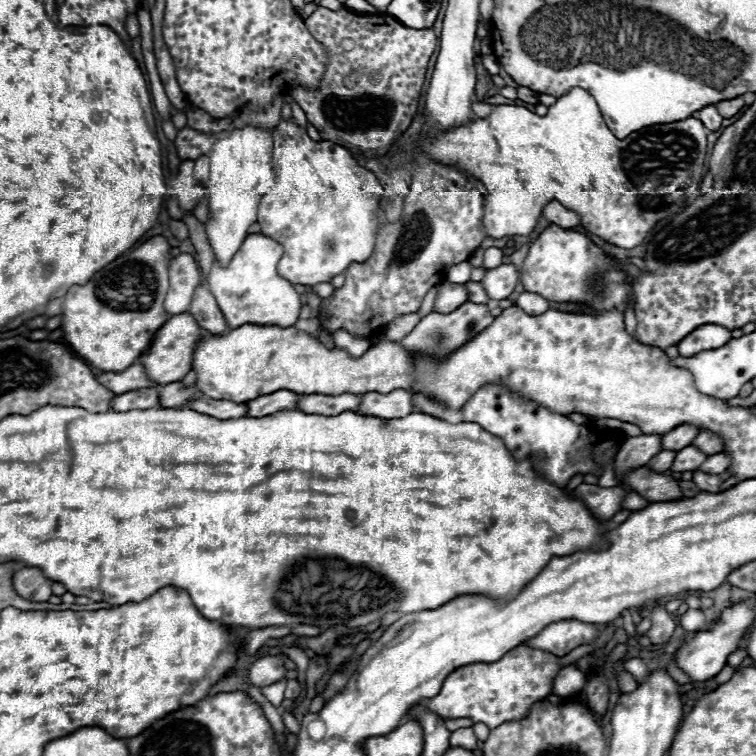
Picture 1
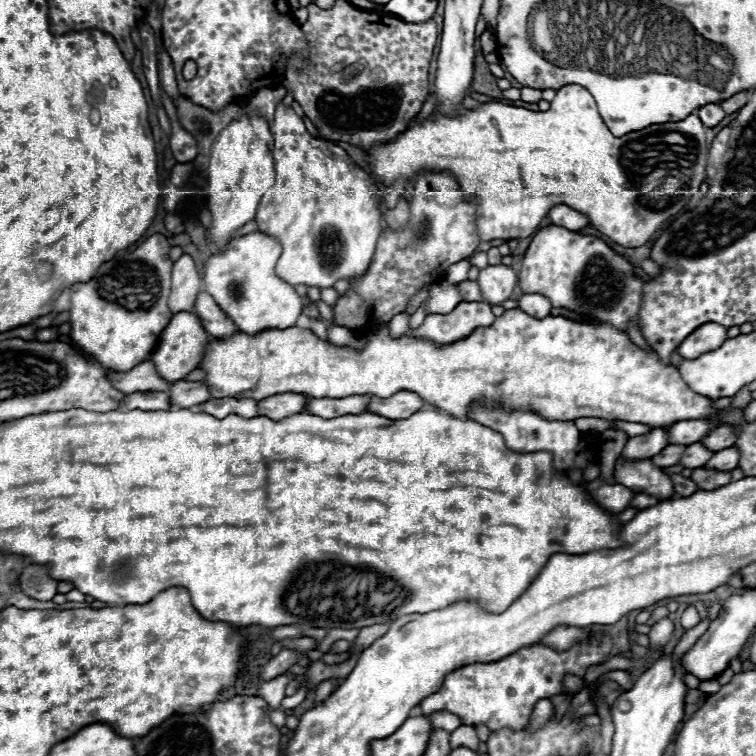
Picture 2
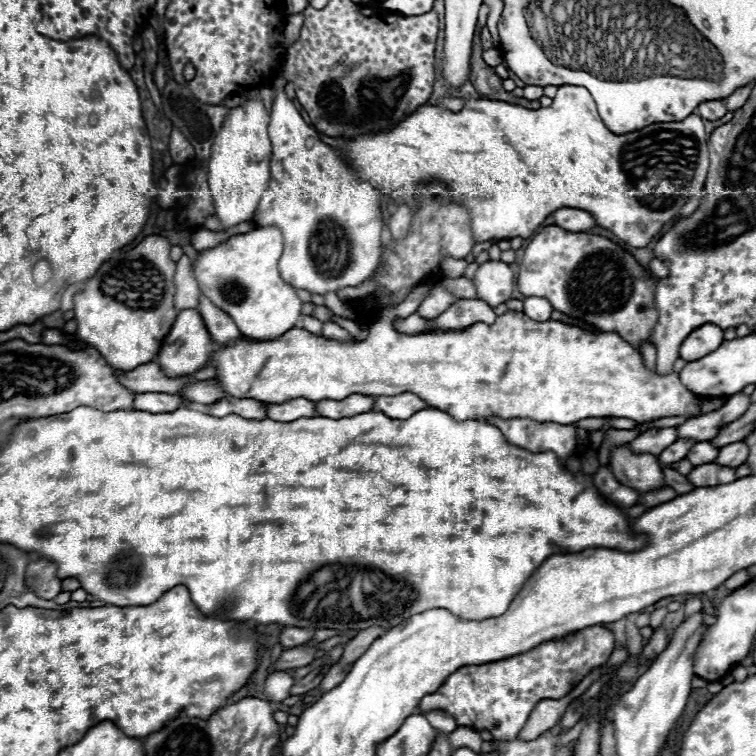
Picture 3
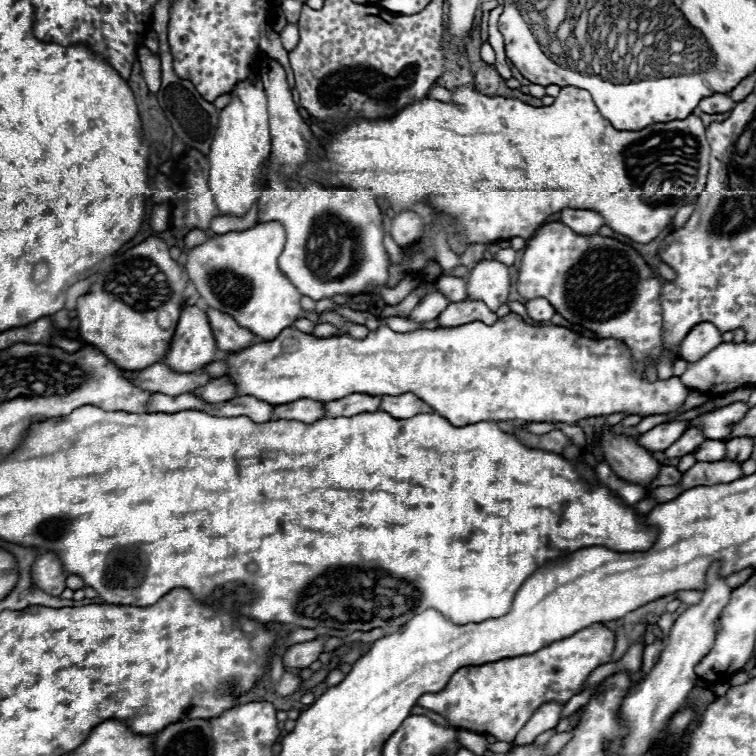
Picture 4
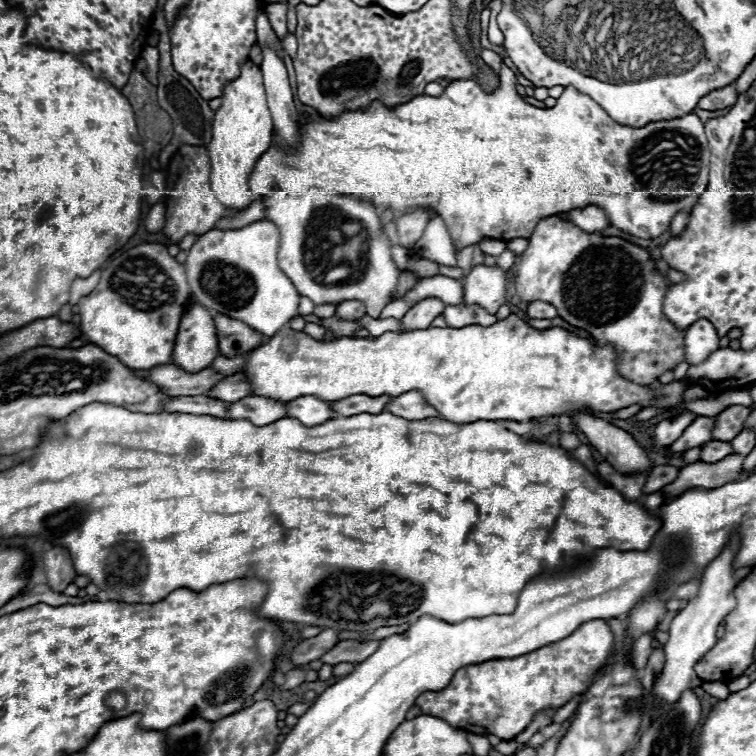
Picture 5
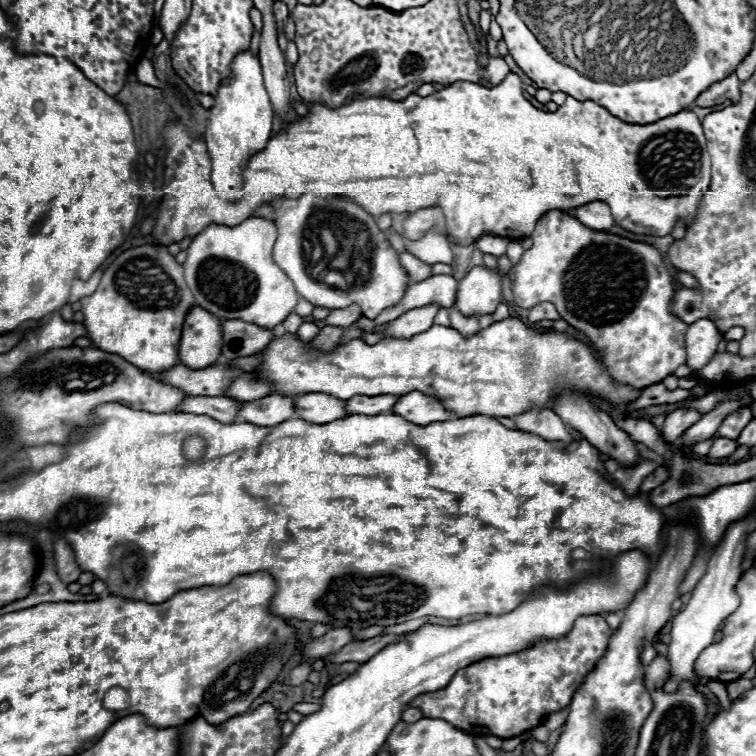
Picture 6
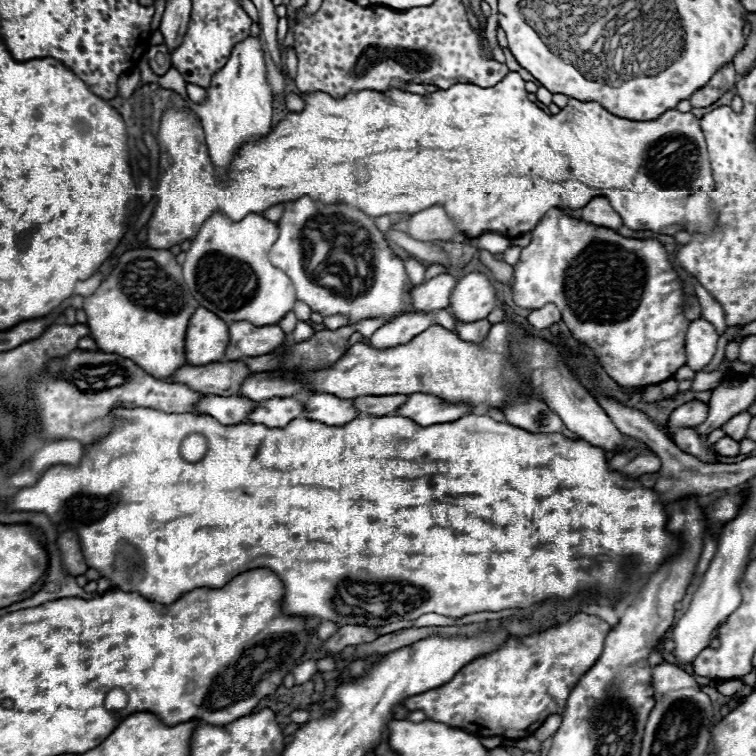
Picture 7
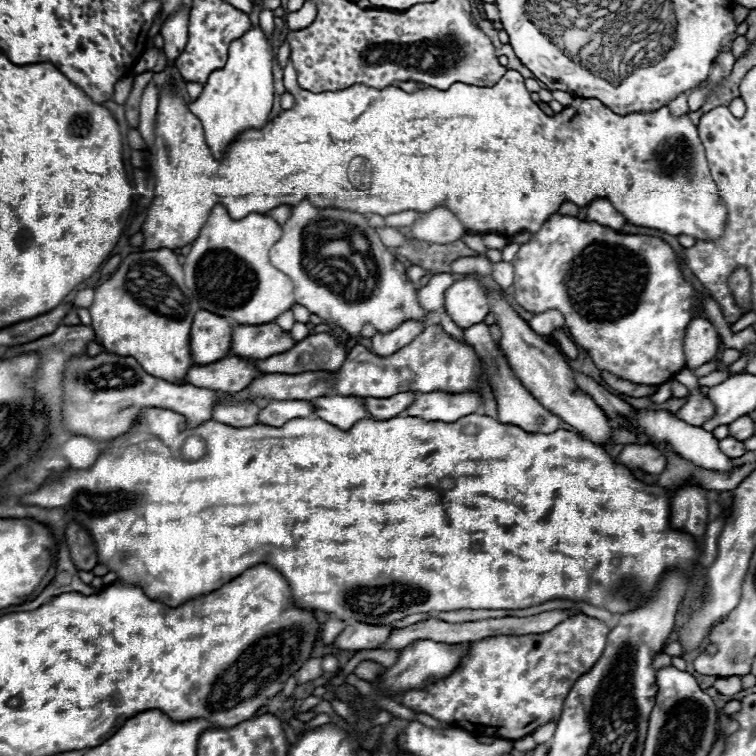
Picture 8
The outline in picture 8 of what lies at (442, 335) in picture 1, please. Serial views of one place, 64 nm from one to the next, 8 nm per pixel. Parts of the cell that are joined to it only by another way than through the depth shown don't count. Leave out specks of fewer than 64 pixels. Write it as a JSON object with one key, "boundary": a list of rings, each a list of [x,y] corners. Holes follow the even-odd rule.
{"boundary":[[[480,322],[480,324],[472,324],[472,328],[462,328],[464,332],[464,340],[466,344],[474,346],[474,350],[480,354],[480,358],[486,362],[488,366],[488,376],[490,376],[490,384],[496,392],[496,404],[498,404],[498,420],[504,424],[514,424],[520,426],[526,432],[534,432],[534,434],[550,434],[560,426],[560,418],[552,412],[548,412],[522,384],[520,380],[516,380],[516,376],[512,374],[504,354],[496,348],[496,344],[490,338],[490,328]]]}

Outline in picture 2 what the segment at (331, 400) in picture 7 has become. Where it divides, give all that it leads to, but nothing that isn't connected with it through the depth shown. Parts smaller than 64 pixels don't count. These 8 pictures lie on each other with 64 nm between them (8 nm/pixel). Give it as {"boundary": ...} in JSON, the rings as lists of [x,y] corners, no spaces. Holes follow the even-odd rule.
{"boundary":[[[286,392],[286,394],[280,394],[280,396],[270,396],[268,400],[258,400],[256,410],[258,410],[258,416],[268,416],[272,420],[282,420],[286,416],[306,412],[304,404],[306,404],[306,396]]]}

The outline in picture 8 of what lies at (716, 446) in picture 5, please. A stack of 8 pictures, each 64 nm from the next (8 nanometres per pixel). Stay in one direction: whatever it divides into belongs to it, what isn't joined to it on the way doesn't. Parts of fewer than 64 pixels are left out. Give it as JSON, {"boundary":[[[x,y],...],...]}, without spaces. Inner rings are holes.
{"boundary":[[[732,436],[720,440],[720,450],[722,450],[728,458],[738,458],[738,456],[742,456],[742,454],[746,452],[746,450],[744,450],[744,442],[740,442],[740,440],[732,438]]]}

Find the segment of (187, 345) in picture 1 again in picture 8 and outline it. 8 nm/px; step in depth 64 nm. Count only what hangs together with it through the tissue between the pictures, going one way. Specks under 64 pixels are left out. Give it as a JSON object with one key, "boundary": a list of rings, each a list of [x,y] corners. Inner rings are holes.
{"boundary":[[[204,310],[196,312],[190,332],[190,348],[194,364],[204,366],[226,358],[226,354],[230,352],[230,340],[232,340],[230,322],[212,312]]]}

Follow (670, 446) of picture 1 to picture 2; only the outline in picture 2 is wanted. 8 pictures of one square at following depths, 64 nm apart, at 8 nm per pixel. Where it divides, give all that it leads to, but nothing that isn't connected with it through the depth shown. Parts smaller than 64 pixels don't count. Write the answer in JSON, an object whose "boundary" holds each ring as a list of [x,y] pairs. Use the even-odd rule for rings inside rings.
{"boundary":[[[684,420],[684,422],[676,422],[668,428],[670,434],[670,442],[668,444],[680,444],[680,446],[690,446],[694,442],[698,442],[702,436],[708,434],[708,430],[712,430],[714,424],[706,422],[706,420]]]}

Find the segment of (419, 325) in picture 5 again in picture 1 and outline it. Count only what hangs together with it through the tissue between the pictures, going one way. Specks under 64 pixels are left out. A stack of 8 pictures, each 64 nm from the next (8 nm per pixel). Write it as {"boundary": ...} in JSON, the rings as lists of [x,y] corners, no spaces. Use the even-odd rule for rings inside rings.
{"boundary":[[[442,282],[436,288],[438,288],[438,296],[434,302],[434,312],[448,314],[448,312],[460,308],[460,304],[468,302],[468,290],[464,288],[464,284]]]}

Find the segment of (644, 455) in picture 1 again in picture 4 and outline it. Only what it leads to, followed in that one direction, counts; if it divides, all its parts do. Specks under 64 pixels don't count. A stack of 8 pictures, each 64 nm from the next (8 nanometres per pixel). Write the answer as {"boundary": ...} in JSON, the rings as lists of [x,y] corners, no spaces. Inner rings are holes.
{"boundary":[[[668,422],[668,424],[658,424],[646,434],[642,434],[636,442],[638,446],[646,448],[648,452],[662,452],[670,444],[674,444],[686,430],[688,422]]]}

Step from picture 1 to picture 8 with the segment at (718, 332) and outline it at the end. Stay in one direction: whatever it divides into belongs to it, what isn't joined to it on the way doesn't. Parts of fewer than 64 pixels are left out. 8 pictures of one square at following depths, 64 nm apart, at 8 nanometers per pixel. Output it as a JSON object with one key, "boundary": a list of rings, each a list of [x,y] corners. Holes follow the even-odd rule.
{"boundary":[[[694,318],[688,324],[684,338],[684,352],[688,368],[700,368],[702,364],[710,362],[716,356],[718,334],[706,318]]]}

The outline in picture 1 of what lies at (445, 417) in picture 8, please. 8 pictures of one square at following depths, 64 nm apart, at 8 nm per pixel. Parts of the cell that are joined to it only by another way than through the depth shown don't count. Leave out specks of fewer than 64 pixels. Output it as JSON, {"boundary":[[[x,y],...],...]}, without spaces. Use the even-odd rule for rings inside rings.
{"boundary":[[[392,390],[384,396],[378,392],[366,392],[362,396],[358,414],[364,416],[376,416],[376,418],[402,418],[406,414],[412,414],[416,408],[412,404],[412,394],[408,390]]]}

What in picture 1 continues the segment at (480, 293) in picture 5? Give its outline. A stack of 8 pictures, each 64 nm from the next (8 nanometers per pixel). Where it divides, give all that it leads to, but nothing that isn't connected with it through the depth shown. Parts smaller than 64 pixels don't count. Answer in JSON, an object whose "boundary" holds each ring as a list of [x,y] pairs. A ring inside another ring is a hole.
{"boundary":[[[500,264],[496,268],[486,270],[482,284],[484,284],[486,294],[492,300],[504,300],[514,292],[518,278],[520,278],[520,272],[516,270],[514,264]]]}

